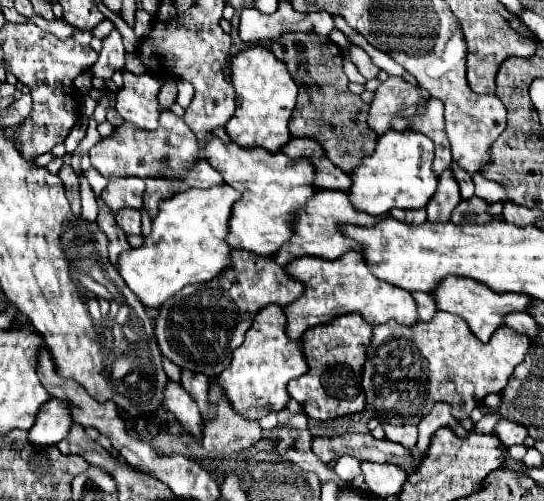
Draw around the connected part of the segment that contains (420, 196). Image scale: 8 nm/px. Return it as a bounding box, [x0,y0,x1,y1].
[350,130,438,216]

